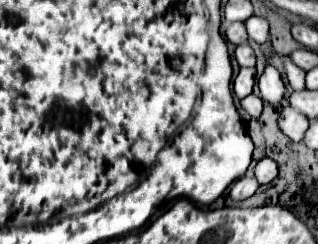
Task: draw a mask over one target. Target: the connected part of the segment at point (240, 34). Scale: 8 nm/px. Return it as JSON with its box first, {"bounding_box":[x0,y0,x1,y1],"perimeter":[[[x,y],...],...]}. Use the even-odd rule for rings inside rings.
{"bounding_box":[225,24,247,46],"perimeter":[[[231,24],[227,30],[225,30],[225,36],[227,36],[227,42],[239,46],[239,44],[245,44],[247,42],[247,32],[245,32],[245,24]]]}

